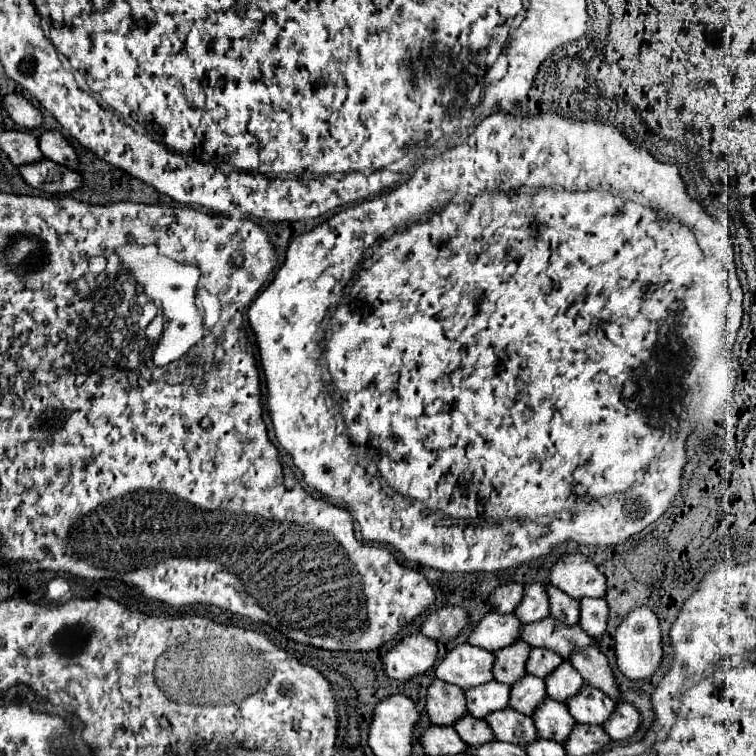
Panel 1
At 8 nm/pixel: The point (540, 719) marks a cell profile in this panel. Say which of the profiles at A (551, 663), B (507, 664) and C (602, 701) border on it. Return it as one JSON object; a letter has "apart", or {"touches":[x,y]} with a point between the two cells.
{"A":"apart","B":"apart","C":{"touches":[571,713]}}

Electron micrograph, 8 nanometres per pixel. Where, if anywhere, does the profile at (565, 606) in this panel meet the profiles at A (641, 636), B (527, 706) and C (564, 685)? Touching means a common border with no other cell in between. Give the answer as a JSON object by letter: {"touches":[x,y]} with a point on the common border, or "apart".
{"A":"apart","B":"apart","C":"apart"}

